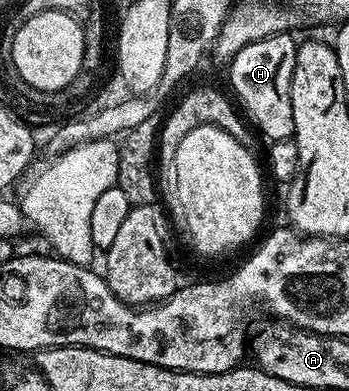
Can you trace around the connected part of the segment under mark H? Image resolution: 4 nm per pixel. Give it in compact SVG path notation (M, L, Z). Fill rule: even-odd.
M284 33L273 34L264 40L256 40L240 48L240 52L236 52L236 56L228 62L230 86L235 94L233 97L240 103L249 125L259 135L262 133L270 142L285 142L294 137L290 81L292 68L296 64L299 43L293 42L290 38L293 37L289 33Z

